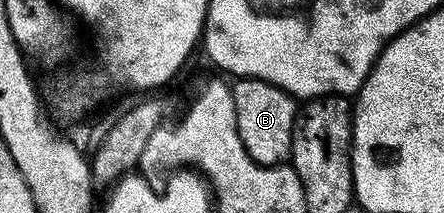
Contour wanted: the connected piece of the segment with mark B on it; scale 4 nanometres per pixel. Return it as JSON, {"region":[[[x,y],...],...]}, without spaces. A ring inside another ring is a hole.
{"region":[[[238,78],[232,89],[235,121],[239,125],[243,149],[247,149],[250,157],[264,167],[284,164],[293,153],[293,126],[299,110],[298,100],[262,79]]]}

